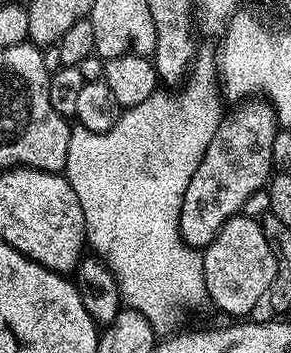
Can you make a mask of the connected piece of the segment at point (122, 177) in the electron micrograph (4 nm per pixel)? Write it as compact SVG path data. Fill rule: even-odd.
M197 53L179 89L180 88L181 90L178 91L177 94L157 92L150 95L146 100L142 100L142 104L127 107L127 109L119 115L119 118L116 119L115 124L108 131L104 131L101 134L83 128L73 129L72 135L70 136L68 159L64 165L70 188L74 188L74 196L78 196L78 204L82 204L84 232L91 253L103 262L108 267L109 272L113 274L113 278L117 282L117 288L120 290L123 305L127 307L127 309L136 310L144 316L149 324L151 324L152 329L157 332L163 332L163 330L168 329L168 331L171 331L173 329L173 327L171 328L172 321L174 321L183 310L198 309L200 305L205 305L208 296L206 288L204 287L204 260L201 251L195 246L187 246L180 235L180 201L184 198L184 190L190 184L190 180L194 176L198 164L202 164L206 148L210 148L210 140L214 136L214 132L218 132L218 124L222 117L222 109L220 110L222 86L218 81L217 55L215 53Z

